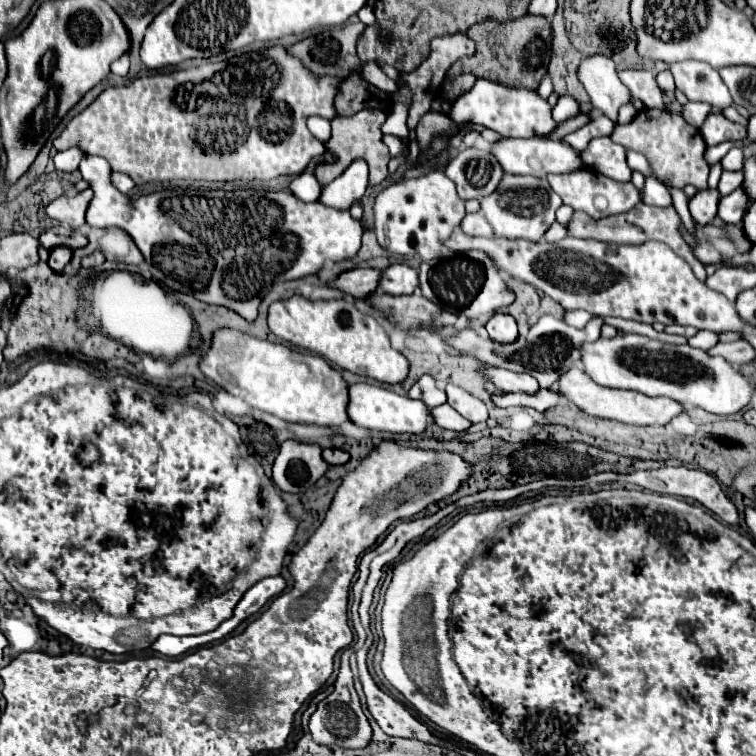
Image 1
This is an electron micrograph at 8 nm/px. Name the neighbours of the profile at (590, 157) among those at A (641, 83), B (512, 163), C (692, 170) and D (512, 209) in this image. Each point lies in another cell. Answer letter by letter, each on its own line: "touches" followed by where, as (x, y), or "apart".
A: apart
B: touches (582, 160)
C: touches (618, 143)
D: apart

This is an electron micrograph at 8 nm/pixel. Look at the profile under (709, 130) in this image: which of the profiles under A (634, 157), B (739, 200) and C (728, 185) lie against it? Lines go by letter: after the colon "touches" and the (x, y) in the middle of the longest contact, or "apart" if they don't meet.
A: apart
B: apart
C: apart

